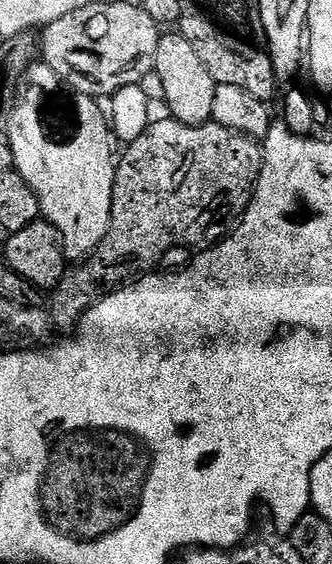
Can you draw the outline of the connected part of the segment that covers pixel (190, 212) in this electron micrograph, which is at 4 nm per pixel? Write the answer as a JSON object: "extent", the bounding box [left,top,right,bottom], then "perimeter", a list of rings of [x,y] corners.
{"extent":[48,118,262,329],"perimeter":[[[165,118],[166,120],[155,119],[151,122],[147,129],[144,130],[142,137],[138,138],[131,144],[125,145],[124,151],[121,153],[120,159],[117,161],[114,170],[114,189],[112,190],[112,214],[110,215],[110,225],[108,226],[108,234],[100,242],[98,251],[85,261],[81,266],[71,267],[62,276],[62,281],[52,289],[54,296],[48,300],[48,311],[55,329],[67,328],[73,329],[78,321],[82,319],[82,313],[87,312],[92,305],[103,300],[105,296],[111,296],[112,293],[118,291],[119,288],[131,283],[135,278],[141,277],[143,274],[150,274],[161,265],[164,254],[173,248],[189,248],[194,249],[197,245],[207,245],[208,242],[221,238],[221,235],[229,228],[230,224],[235,223],[241,218],[243,207],[246,200],[250,200],[250,184],[254,184],[254,176],[258,176],[258,155],[262,152],[259,141],[250,139],[249,136],[242,136],[239,132],[228,130],[224,126],[213,122],[199,124],[181,124],[177,118]]]}

